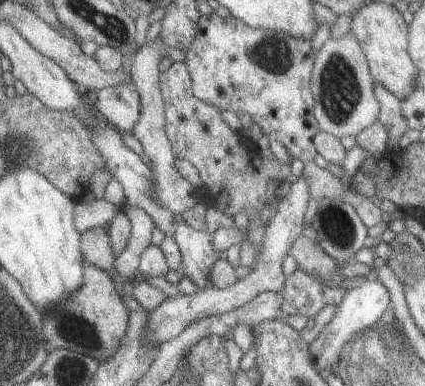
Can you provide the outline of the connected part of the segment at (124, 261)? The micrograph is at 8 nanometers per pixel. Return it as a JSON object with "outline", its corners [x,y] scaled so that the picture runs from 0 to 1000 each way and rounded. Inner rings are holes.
{"outline":[[[292,531],[287,547],[296,552],[311,598],[306,598],[306,619],[296,630],[296,640],[287,645],[287,655],[278,655],[268,666],[268,687],[264,687],[264,712],[282,723],[282,733],[296,733],[301,723],[325,723],[320,702],[325,702],[325,676],[329,676],[329,655],[353,635],[353,598],[358,588],[367,588],[358,578],[358,567],[320,536],[301,536]]]}

